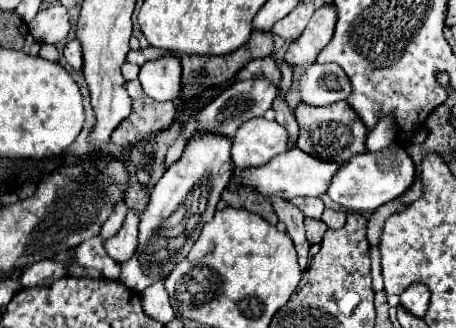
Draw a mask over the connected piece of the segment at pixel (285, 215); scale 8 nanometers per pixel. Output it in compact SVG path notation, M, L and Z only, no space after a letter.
M271 198L271 202L273 202L273 208L275 208L279 220L287 226L287 234L291 236L295 250L297 250L297 256L299 256L299 266L301 266L301 270L305 270L307 262L309 262L309 242L305 238L303 214L299 208L287 204L281 198Z

